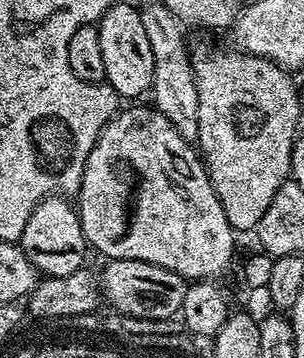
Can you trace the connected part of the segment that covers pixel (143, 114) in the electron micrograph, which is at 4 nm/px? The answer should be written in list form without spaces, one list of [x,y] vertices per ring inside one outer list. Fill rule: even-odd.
[[[127,106],[116,112],[115,117],[101,130],[93,150],[87,155],[87,161],[83,167],[83,176],[79,179],[77,211],[88,245],[94,251],[96,248],[103,255],[103,258],[107,260],[153,262],[153,266],[165,266],[165,270],[173,270],[178,276],[183,277],[188,282],[214,281],[216,278],[221,277],[219,275],[230,266],[231,259],[235,256],[237,233],[235,229],[229,226],[229,222],[225,218],[225,210],[213,190],[210,178],[207,177],[207,166],[203,163],[200,153],[192,145],[188,144],[185,138],[181,138],[181,134],[177,134],[173,122],[169,122],[169,118],[165,118],[165,114],[161,114],[154,106],[147,106],[147,108],[131,107],[135,106]]]

